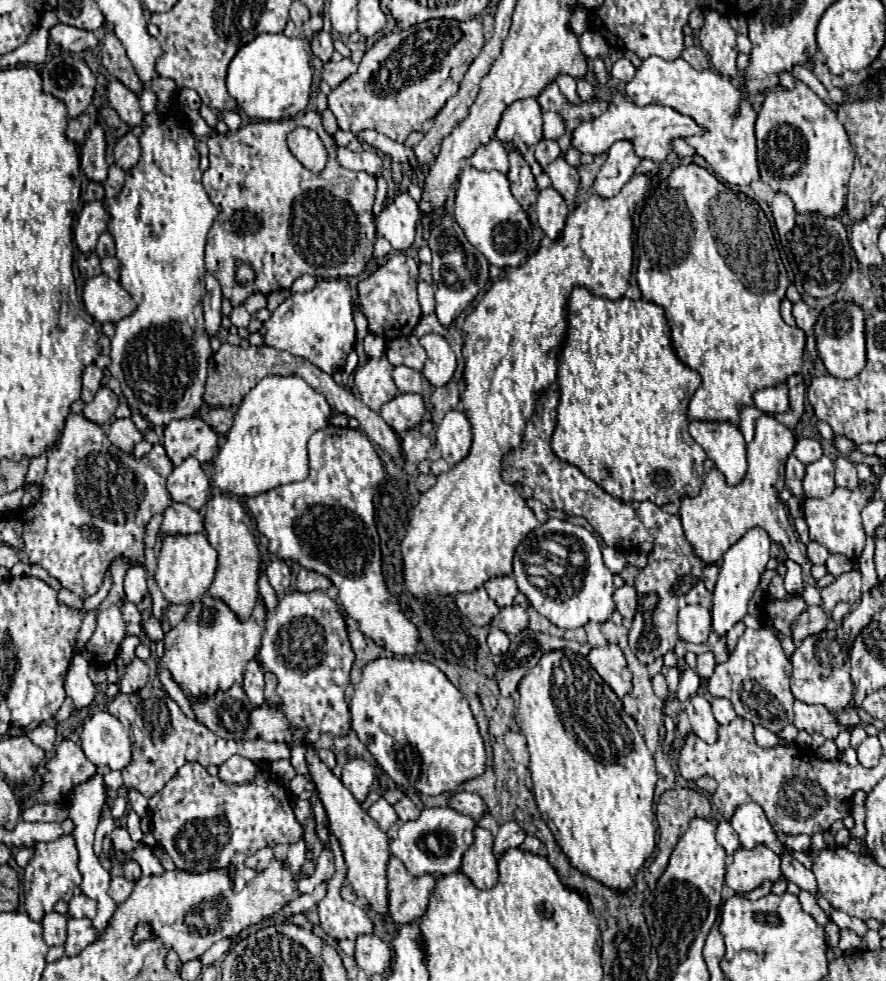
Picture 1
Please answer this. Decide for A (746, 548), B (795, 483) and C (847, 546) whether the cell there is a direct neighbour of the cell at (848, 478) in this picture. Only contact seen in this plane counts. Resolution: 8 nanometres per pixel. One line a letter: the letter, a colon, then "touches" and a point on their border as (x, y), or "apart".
A: apart
B: apart
C: touches (847, 488)

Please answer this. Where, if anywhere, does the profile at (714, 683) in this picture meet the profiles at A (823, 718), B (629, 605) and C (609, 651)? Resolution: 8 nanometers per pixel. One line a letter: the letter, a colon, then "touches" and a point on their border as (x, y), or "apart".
A: touches (793, 711)
B: apart
C: apart

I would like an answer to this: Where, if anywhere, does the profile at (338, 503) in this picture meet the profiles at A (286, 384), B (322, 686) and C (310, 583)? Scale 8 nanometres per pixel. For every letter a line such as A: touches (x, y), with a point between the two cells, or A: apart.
A: touches (294, 481)
B: touches (340, 607)
C: touches (317, 573)

